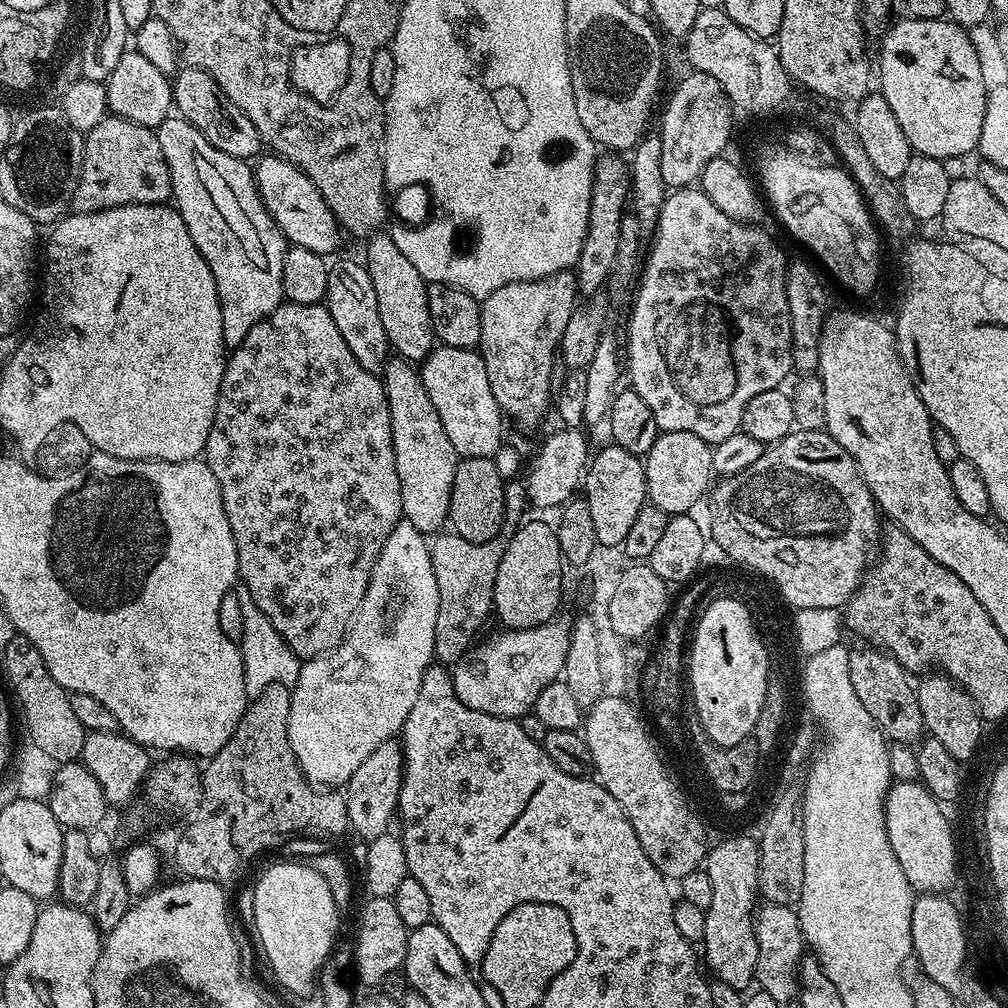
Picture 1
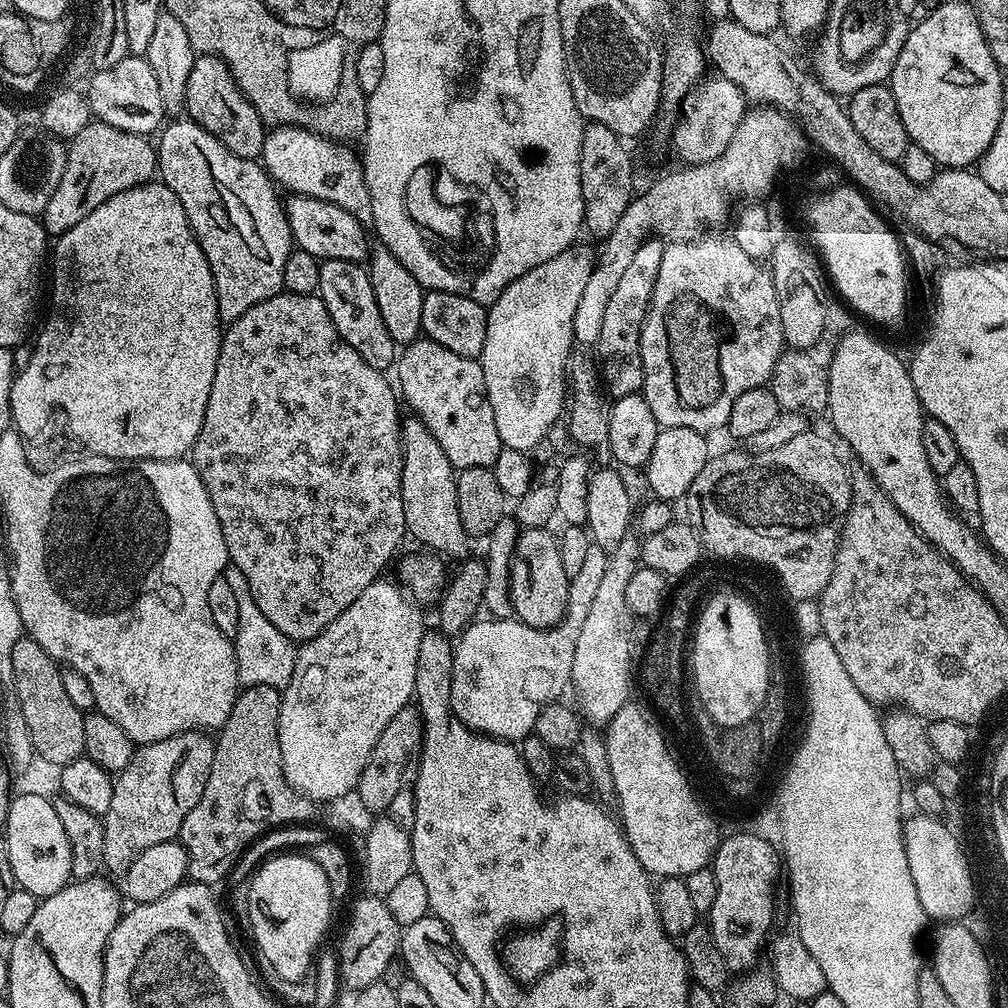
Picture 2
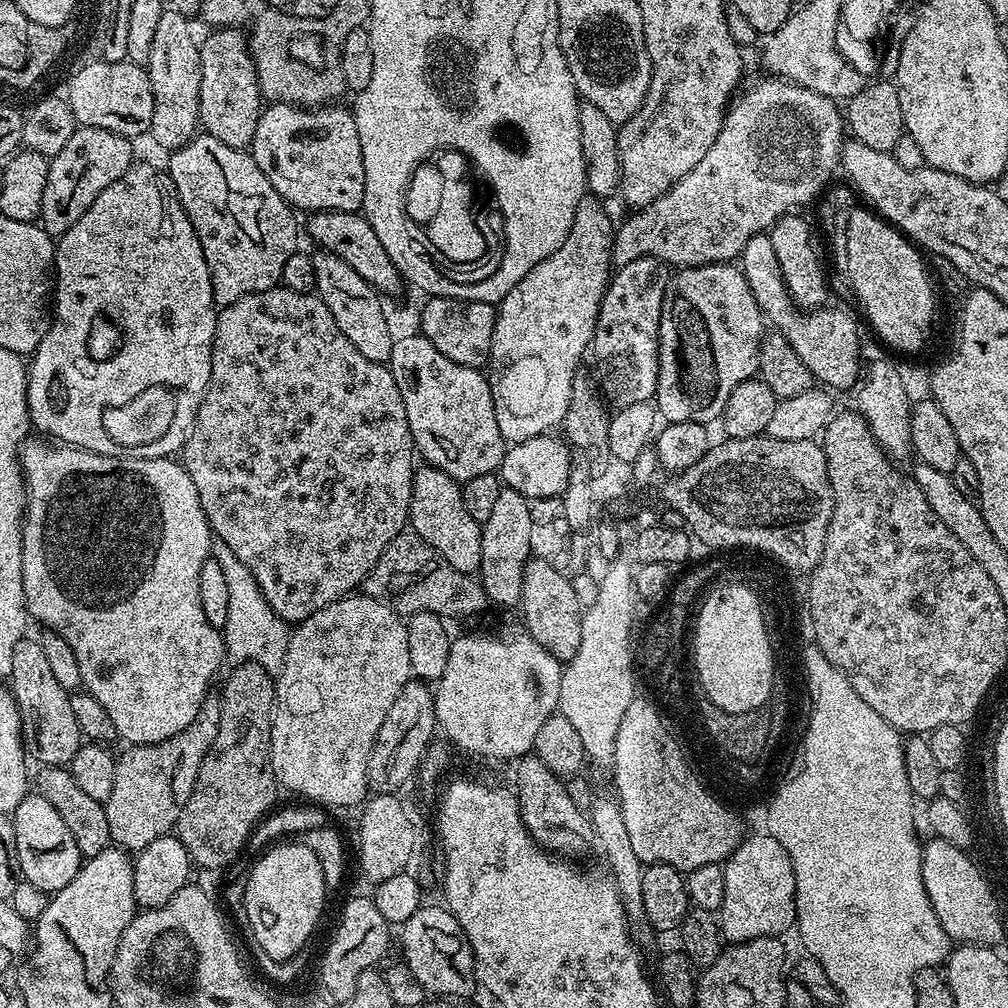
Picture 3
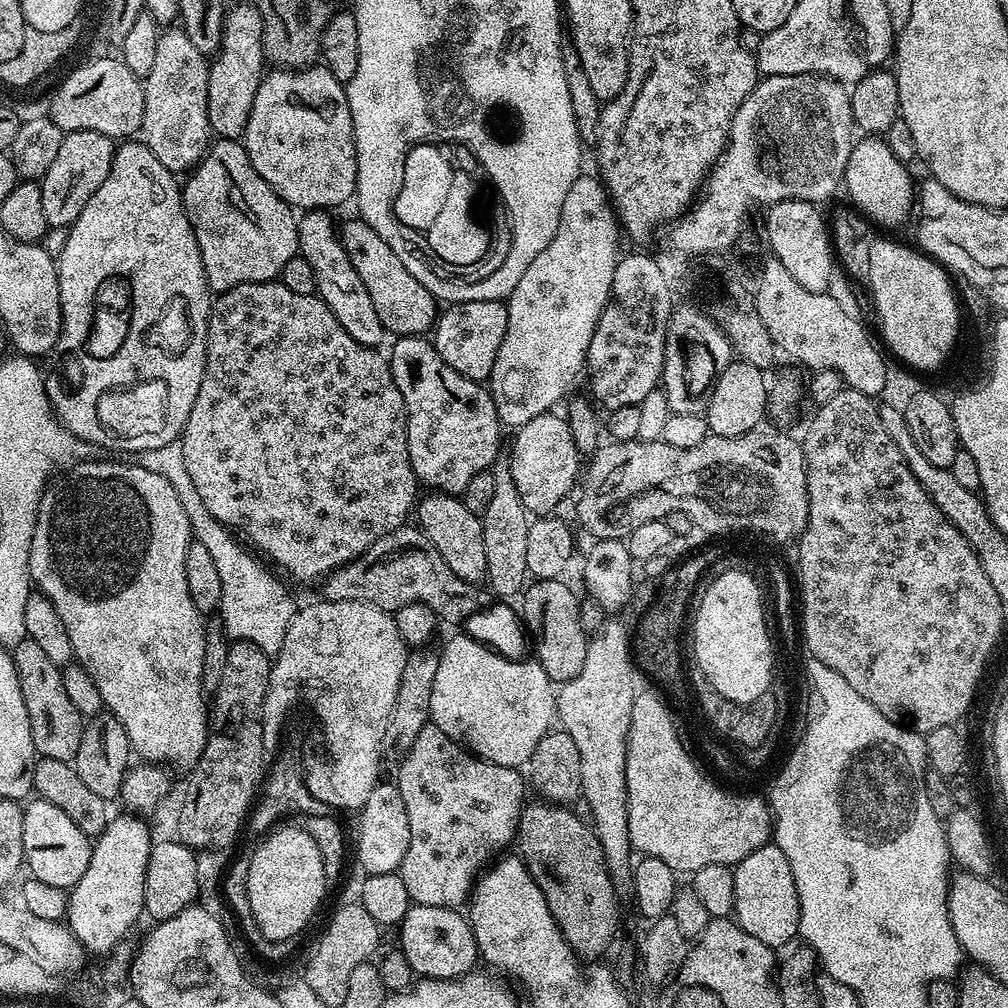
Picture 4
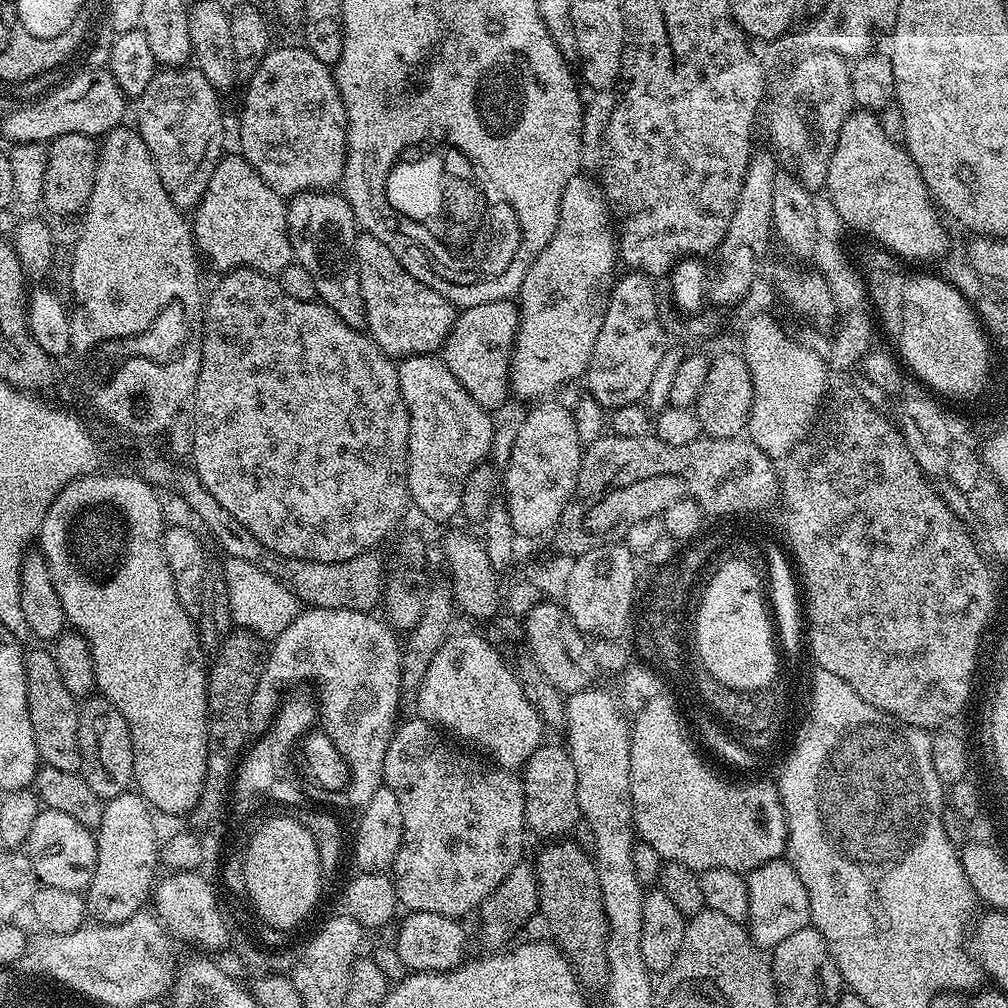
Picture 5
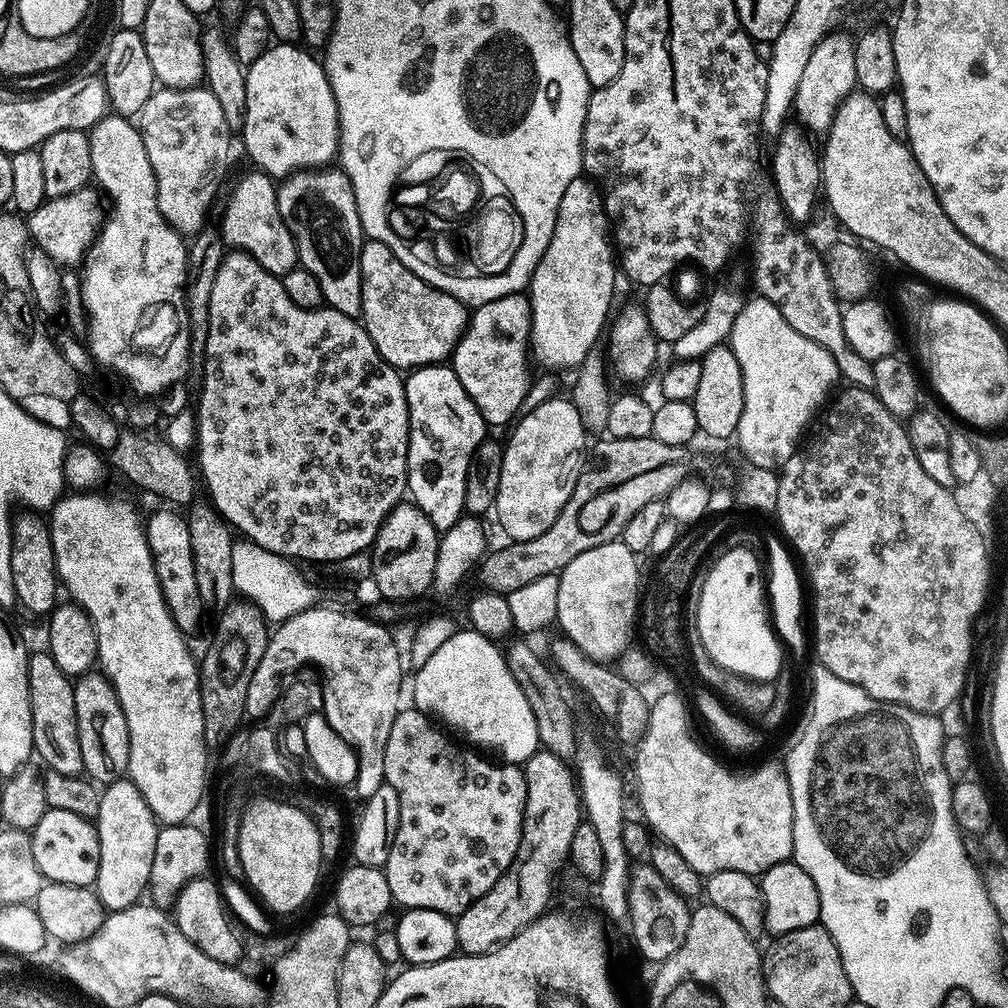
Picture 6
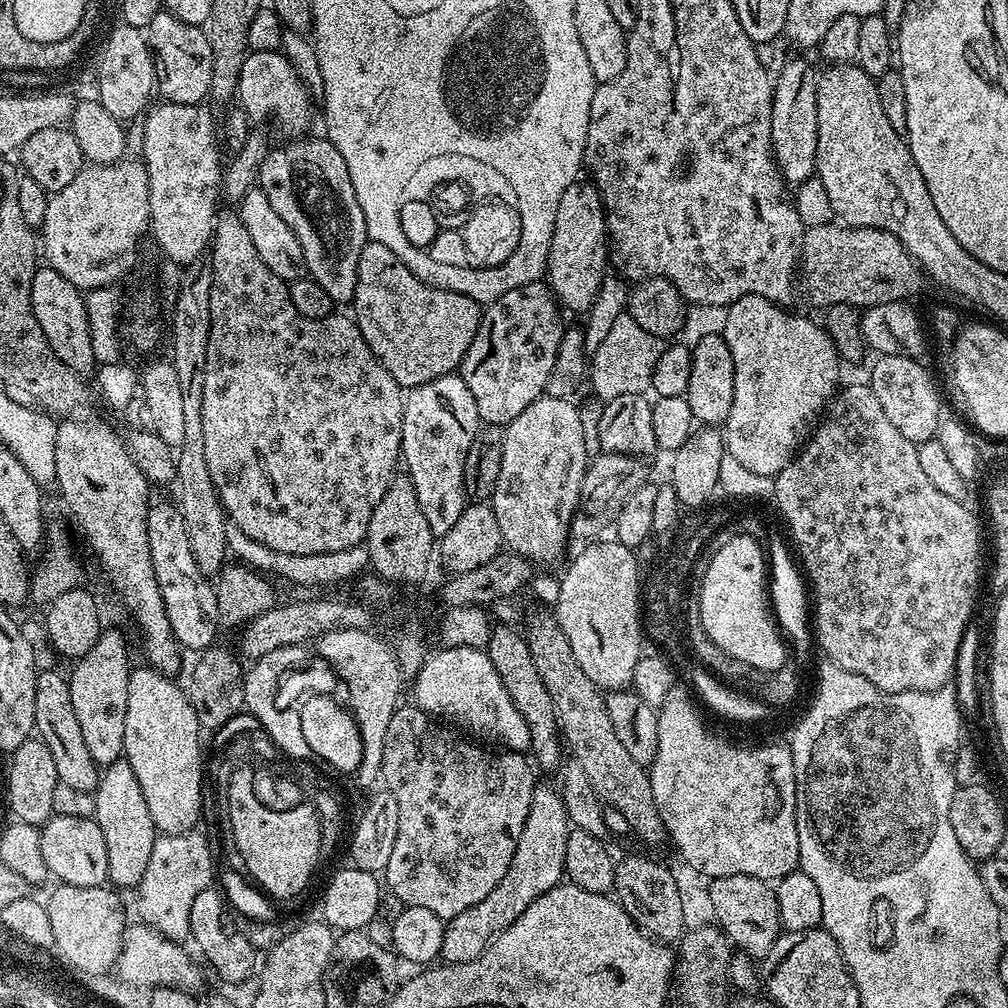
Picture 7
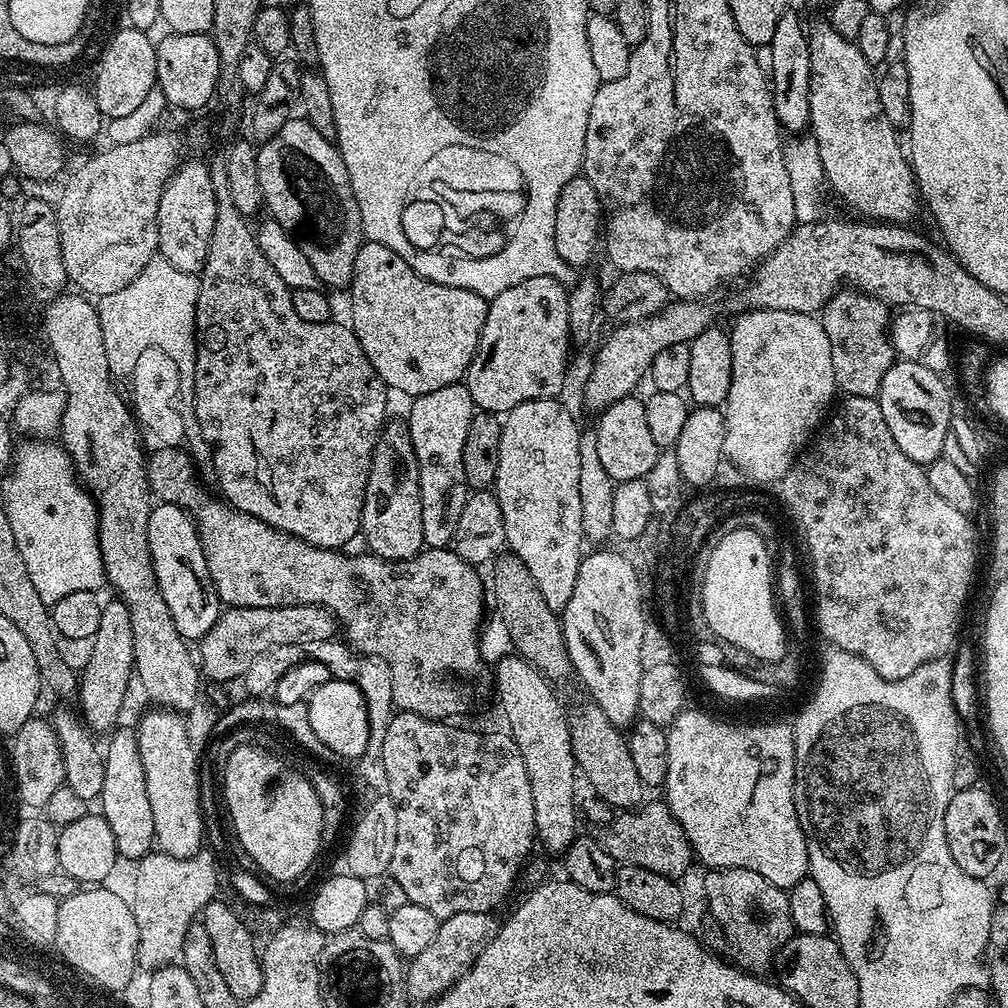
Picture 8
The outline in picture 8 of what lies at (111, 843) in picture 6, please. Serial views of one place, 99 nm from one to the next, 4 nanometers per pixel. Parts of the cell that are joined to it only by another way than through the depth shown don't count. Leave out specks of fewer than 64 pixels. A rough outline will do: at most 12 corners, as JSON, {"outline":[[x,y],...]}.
{"outline":[[136,733],[103,749],[98,807],[117,853],[153,851],[154,810]]}

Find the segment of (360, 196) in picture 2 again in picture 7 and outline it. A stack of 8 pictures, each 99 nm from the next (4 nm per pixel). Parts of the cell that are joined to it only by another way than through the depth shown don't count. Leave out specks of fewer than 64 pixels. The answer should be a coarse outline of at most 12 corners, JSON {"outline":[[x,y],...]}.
{"outline":[[277,50],[249,51],[238,104],[305,135],[313,97]]}

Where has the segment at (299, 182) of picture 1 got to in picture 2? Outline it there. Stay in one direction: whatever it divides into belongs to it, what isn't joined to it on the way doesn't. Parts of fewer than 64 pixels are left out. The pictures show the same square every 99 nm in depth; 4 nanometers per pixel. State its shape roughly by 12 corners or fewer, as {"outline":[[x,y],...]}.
{"outline":[[289,195],[299,251],[317,260],[368,256],[365,225],[334,202]]}

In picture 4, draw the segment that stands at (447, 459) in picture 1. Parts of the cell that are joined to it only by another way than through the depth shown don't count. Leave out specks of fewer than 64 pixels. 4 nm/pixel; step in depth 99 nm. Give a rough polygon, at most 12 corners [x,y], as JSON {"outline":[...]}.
{"outline":[[433,491],[418,524],[458,578],[483,585],[481,517]]}

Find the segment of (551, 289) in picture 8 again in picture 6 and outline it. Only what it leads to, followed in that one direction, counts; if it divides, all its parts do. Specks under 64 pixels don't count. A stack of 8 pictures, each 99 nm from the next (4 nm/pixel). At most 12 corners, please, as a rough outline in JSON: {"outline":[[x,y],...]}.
{"outline":[[515,292],[471,313],[450,357],[485,425],[517,419],[532,302]]}

